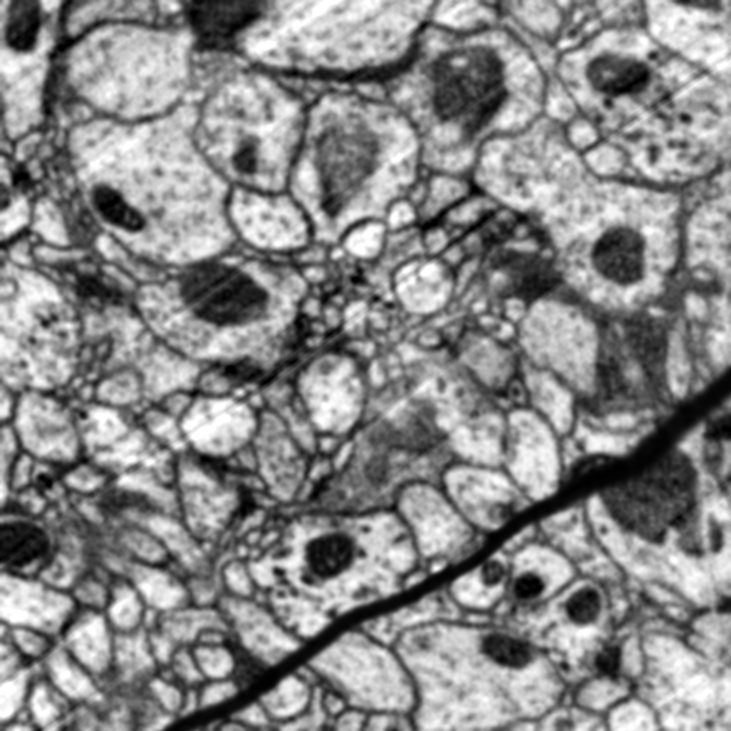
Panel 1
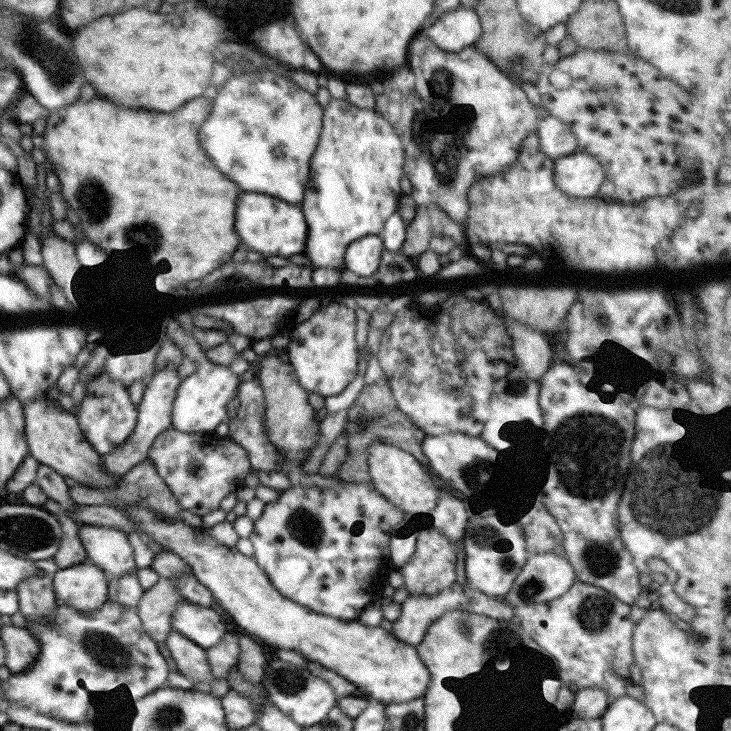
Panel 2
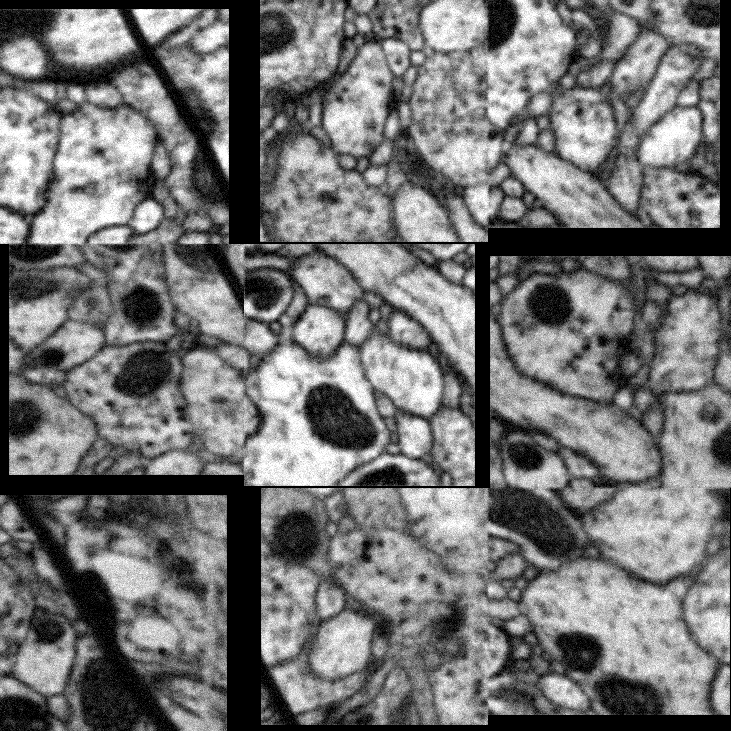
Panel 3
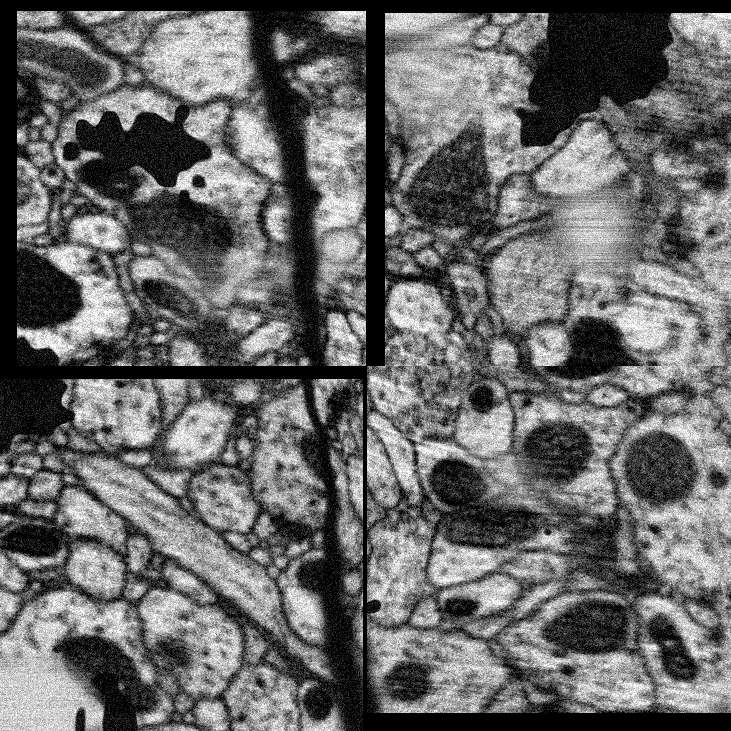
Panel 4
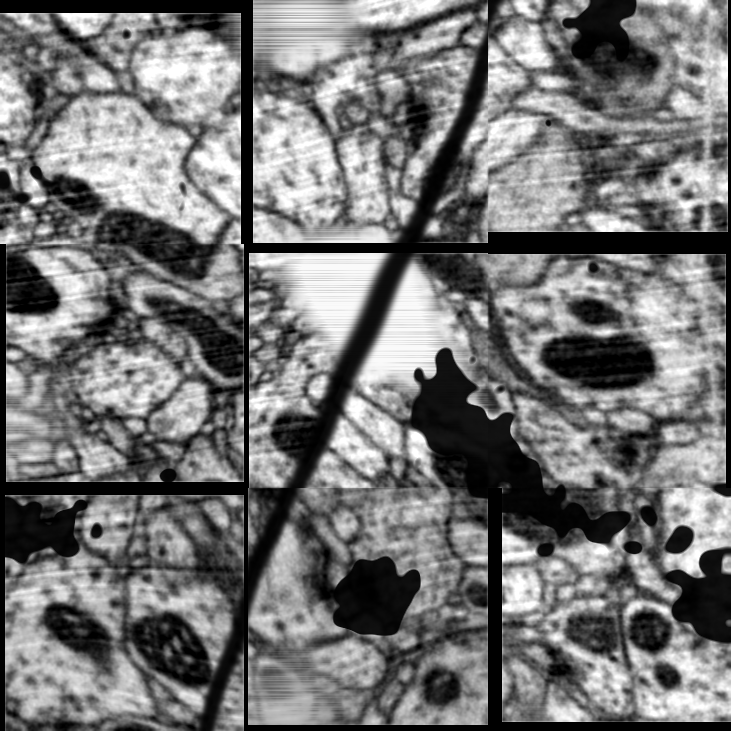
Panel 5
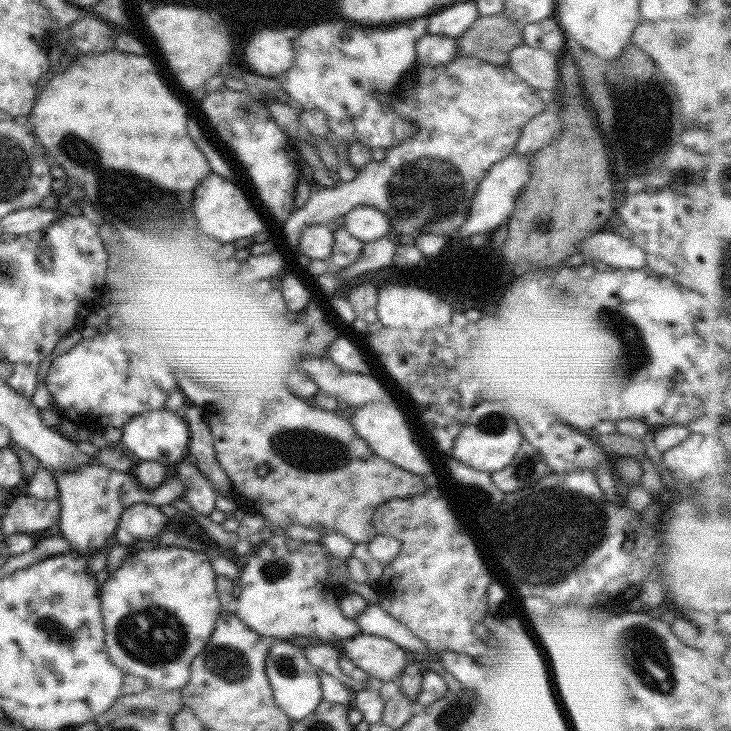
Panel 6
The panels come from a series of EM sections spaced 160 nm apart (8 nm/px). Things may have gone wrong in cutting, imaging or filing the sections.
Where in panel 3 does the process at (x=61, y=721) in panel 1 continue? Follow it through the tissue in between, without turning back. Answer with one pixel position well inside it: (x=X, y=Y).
(x=248, y=420)

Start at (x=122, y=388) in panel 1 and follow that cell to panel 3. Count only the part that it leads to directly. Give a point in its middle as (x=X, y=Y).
(x=634, y=71)

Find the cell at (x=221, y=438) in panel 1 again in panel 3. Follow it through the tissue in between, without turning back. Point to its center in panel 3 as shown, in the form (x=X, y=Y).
(x=671, y=141)

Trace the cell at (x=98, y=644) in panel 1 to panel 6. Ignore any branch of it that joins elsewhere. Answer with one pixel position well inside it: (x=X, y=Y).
(x=91, y=499)

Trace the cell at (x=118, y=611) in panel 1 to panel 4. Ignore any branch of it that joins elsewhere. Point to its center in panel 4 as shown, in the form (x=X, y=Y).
(x=80, y=517)

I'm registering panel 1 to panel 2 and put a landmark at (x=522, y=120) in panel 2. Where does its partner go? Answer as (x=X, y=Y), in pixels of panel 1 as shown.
(x=543, y=103)

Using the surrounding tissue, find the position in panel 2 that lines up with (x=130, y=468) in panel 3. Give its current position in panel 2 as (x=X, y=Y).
(x=584, y=718)

